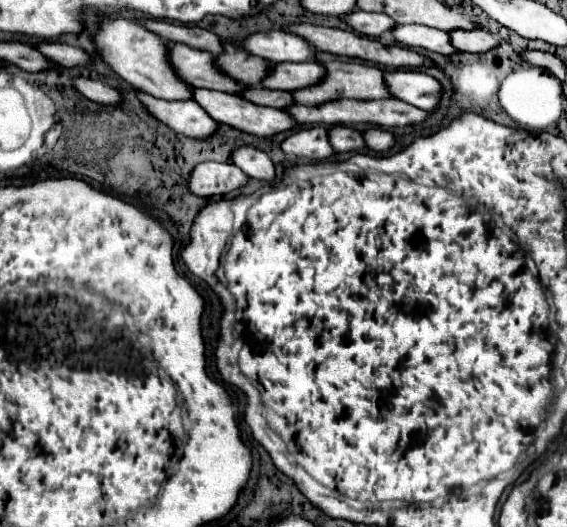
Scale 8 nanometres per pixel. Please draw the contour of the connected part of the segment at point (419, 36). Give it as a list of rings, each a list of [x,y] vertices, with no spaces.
[[[398,25],[392,31],[392,37],[404,47],[422,47],[440,55],[454,55],[458,49],[452,45],[452,39],[446,31],[422,27],[422,25]]]

